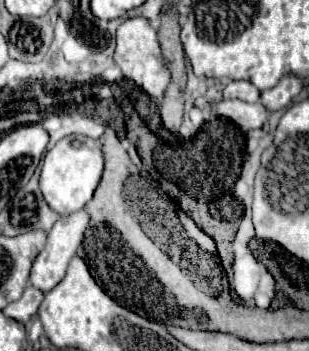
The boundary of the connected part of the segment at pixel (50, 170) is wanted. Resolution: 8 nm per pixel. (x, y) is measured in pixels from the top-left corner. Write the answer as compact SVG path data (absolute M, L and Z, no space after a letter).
M80 134L66 136L44 156L40 174L40 192L56 214L68 216L80 210L92 198L96 184L100 182L102 170L104 170L104 156L96 140Z

